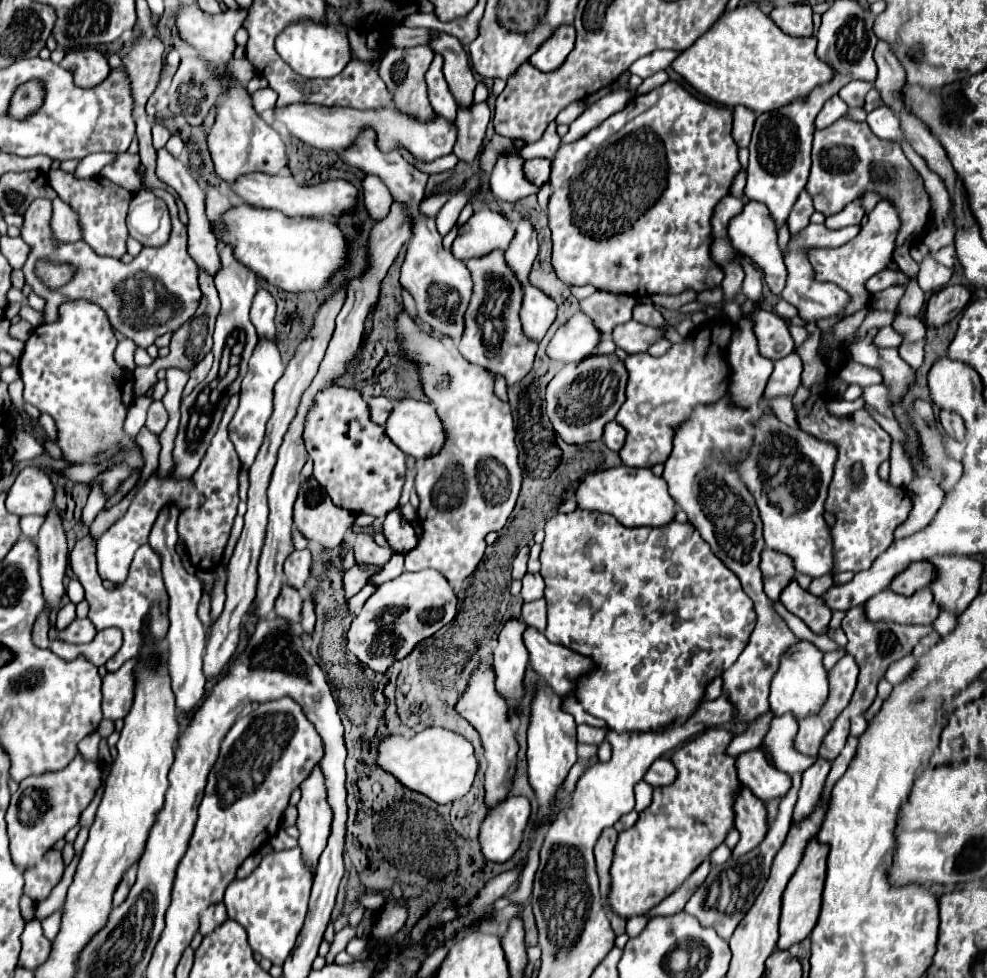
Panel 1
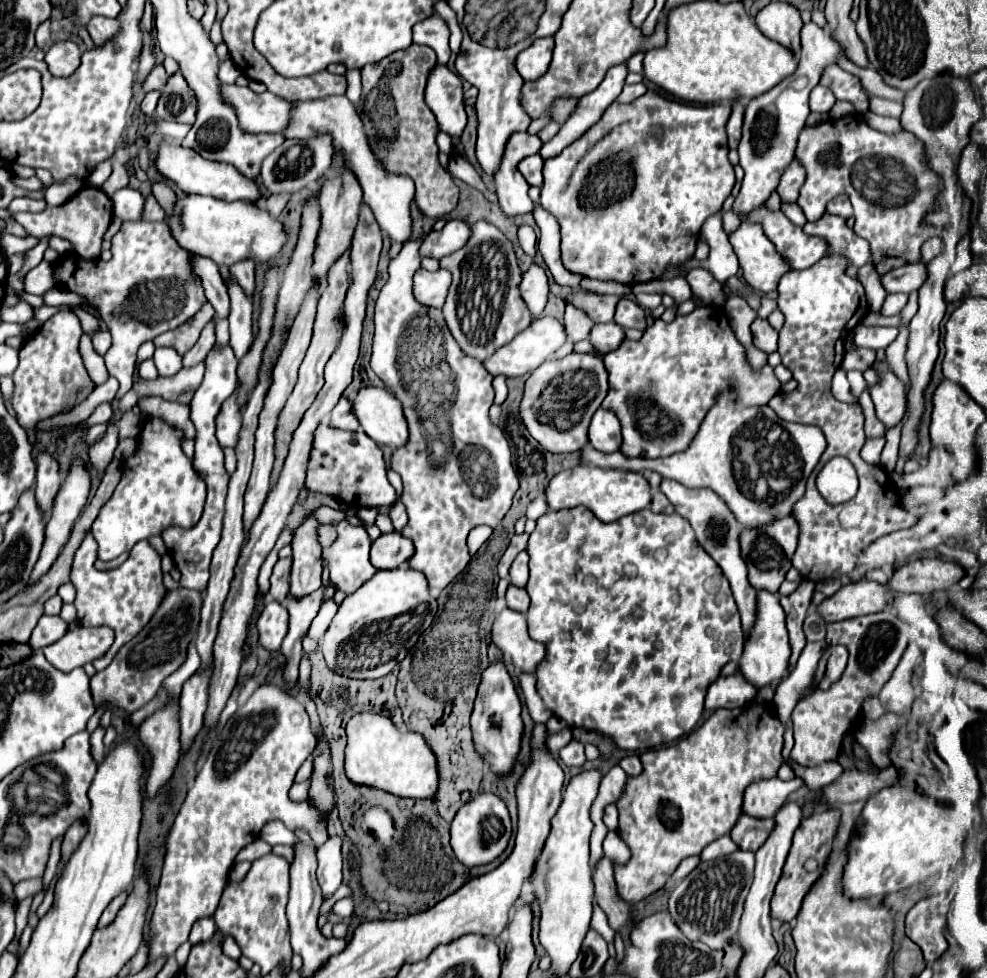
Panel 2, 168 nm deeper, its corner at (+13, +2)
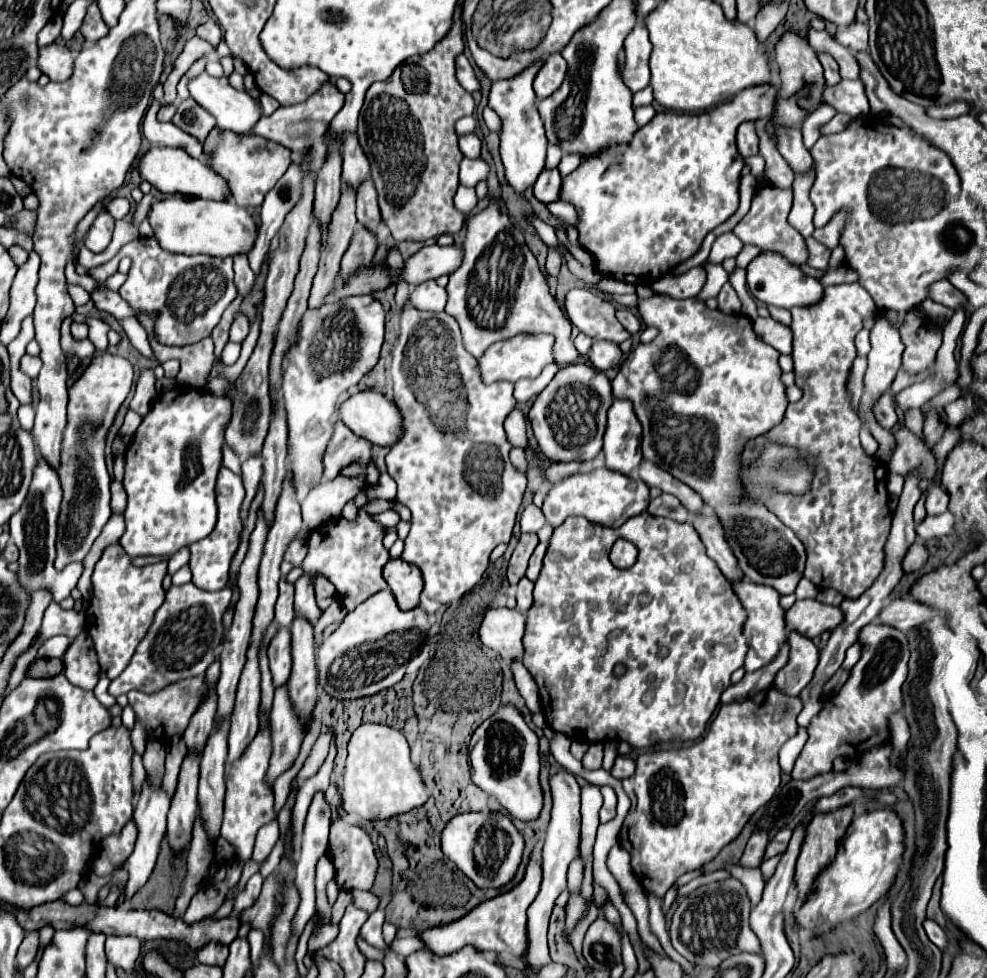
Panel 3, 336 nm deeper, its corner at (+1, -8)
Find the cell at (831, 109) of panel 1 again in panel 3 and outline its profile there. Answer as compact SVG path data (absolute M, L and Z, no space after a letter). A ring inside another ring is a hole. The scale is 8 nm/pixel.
M842 80L840 84L826 88L822 100L836 108L836 112L848 114L852 118L866 116L870 112L864 86L860 80Z

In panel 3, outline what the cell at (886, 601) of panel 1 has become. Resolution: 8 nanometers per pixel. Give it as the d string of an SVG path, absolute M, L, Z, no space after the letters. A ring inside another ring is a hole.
M796 600L786 616L788 628L802 632L808 638L834 630L844 622L844 612L838 606L828 606L818 600Z

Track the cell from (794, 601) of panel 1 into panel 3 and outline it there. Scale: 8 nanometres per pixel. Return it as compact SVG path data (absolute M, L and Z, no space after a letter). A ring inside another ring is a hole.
M790 632L788 636L788 646L790 646L790 656L786 666L776 674L774 686L788 694L788 696L798 696L800 690L812 680L814 670L818 666L818 648L814 642L800 632Z

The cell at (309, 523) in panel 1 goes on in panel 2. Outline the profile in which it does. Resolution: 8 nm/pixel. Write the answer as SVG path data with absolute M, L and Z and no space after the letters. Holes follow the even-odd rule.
M308 516L302 526L294 532L292 540L292 570L290 570L290 592L294 596L306 596L320 588L322 576L322 548L316 538L318 522Z

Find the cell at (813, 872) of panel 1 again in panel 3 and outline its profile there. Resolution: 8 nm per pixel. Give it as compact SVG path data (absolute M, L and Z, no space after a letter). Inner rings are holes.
M844 806L844 808L834 810L830 814L818 814L808 824L806 838L804 838L804 844L802 844L798 862L796 862L796 874L794 874L796 888L798 888L798 898L802 902L808 900L808 896L812 894L812 886L816 884L816 876L826 868L826 864L832 864L832 860L834 860L834 856L838 852L840 840L844 838L844 832L848 830L850 822L852 822L852 806Z

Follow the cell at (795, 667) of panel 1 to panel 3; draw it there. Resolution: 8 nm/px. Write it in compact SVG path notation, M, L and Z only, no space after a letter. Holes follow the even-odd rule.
M738 582L734 584L736 596L740 598L742 606L748 612L748 622L744 626L744 636L748 638L748 654L744 662L746 672L756 672L764 666L768 666L788 640L788 626L786 626L786 610L780 606L780 594L768 586L752 584L752 582Z

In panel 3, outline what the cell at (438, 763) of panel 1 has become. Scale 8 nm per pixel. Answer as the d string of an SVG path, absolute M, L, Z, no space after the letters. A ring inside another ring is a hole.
M374 722L358 726L350 738L340 794L344 810L348 814L358 814L364 820L386 820L410 812L412 808L420 808L428 800L420 768L412 764L406 736L392 726Z

